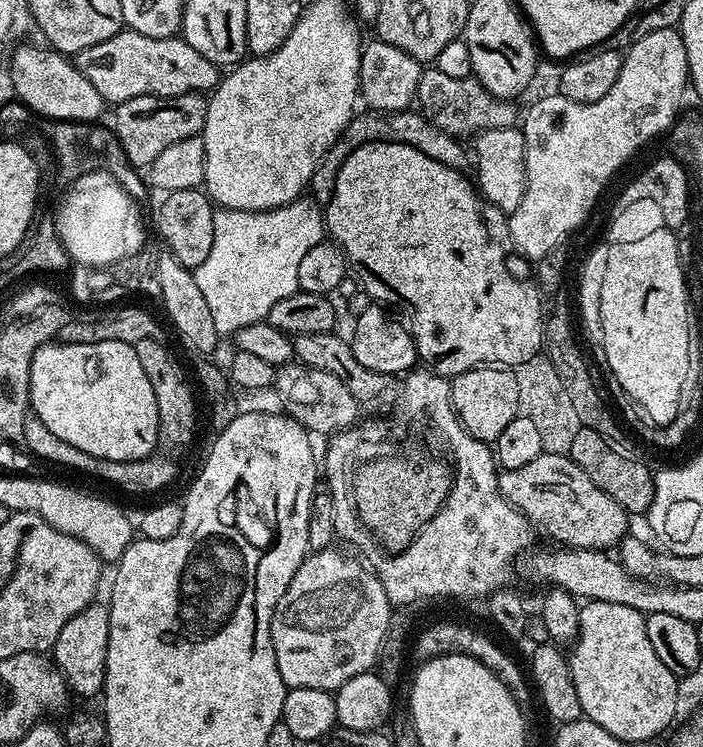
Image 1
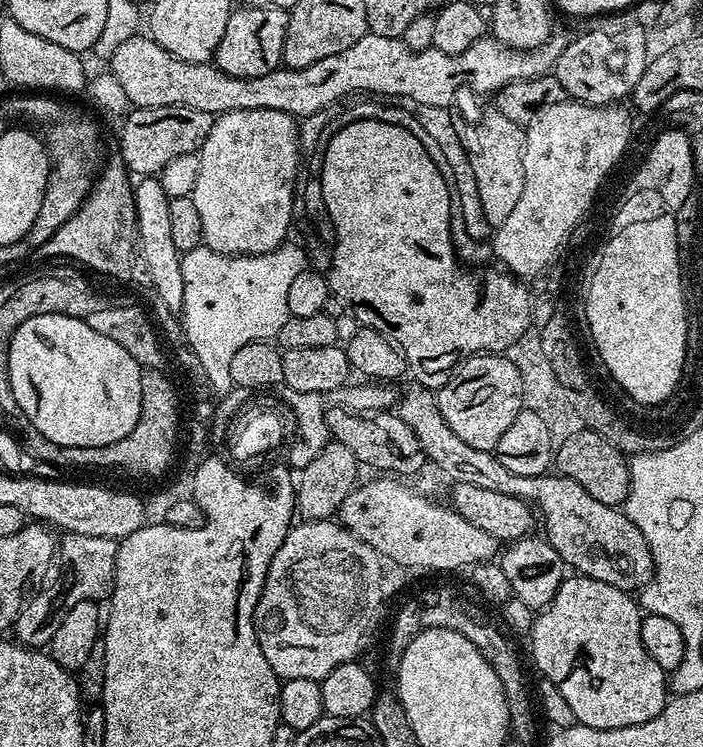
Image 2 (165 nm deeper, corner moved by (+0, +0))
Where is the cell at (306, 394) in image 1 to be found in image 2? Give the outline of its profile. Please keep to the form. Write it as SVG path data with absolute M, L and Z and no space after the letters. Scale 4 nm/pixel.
M343 406L329 407L326 414L329 435L349 447L362 466L370 466L376 468L375 471L386 474L407 476L406 474L416 473L423 464L426 464L426 457L417 435L410 426L402 422L399 415L389 415L389 420L384 424L376 421L379 419L350 412Z

